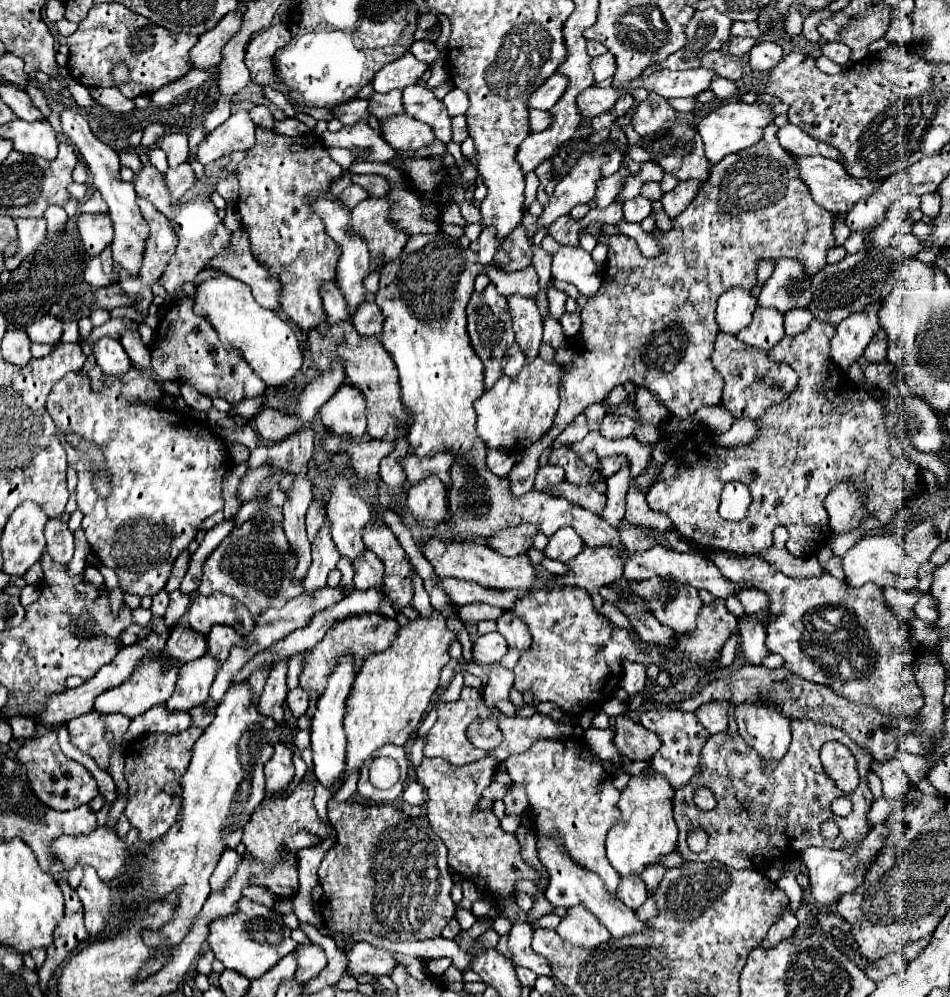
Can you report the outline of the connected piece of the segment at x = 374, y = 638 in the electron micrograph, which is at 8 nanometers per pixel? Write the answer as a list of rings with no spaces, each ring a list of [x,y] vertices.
[[[354,614],[344,620],[334,622],[332,628],[326,632],[326,638],[322,638],[322,642],[318,642],[318,646],[314,646],[314,650],[310,650],[310,654],[304,658],[304,670],[300,674],[300,688],[322,696],[326,682],[328,682],[334,666],[338,664],[340,656],[352,656],[356,662],[356,670],[360,672],[364,660],[372,652],[386,650],[390,646],[390,642],[396,638],[396,632],[398,632],[398,622],[386,620],[378,614]]]

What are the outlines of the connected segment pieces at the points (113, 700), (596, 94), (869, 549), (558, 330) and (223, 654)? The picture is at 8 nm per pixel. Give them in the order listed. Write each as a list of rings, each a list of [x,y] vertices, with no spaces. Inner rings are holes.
[[[162,654],[158,658],[146,658],[146,662],[142,662],[142,666],[136,670],[136,674],[134,674],[134,678],[130,678],[130,682],[124,682],[122,686],[116,686],[116,688],[102,692],[94,702],[94,710],[98,710],[100,714],[118,712],[118,714],[124,714],[128,718],[136,718],[136,716],[144,714],[148,708],[152,708],[154,704],[166,702],[170,698],[170,694],[174,692],[178,668],[162,672],[162,664],[164,664]]]
[[[590,86],[588,90],[584,90],[580,96],[578,96],[578,110],[584,118],[594,118],[594,116],[600,116],[604,112],[608,112],[616,100],[618,100],[618,90],[616,88],[596,88],[596,86]]]
[[[868,534],[854,544],[844,556],[844,574],[850,586],[858,588],[866,582],[874,582],[882,588],[894,586],[902,592],[918,590],[918,564],[906,554],[902,538],[898,534]]]
[[[548,314],[543,323],[543,342],[548,343],[554,350],[566,343],[566,336],[557,320]]]
[[[214,626],[208,634],[208,654],[220,662],[224,662],[230,656],[230,650],[234,646],[246,646],[244,638],[230,630],[230,626]]]

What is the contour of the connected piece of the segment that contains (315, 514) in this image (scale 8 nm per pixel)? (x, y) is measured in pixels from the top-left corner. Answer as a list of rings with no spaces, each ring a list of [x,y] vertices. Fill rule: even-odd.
[[[312,502],[308,508],[308,514],[306,514],[306,528],[308,528],[310,540],[316,536],[318,526],[322,526],[322,522],[324,522],[324,510],[316,502]]]

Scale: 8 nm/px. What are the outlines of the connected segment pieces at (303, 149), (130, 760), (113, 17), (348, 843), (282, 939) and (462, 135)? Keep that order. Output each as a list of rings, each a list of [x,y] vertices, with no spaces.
[[[256,128],[256,146],[248,150],[248,156],[238,164],[240,198],[238,212],[242,214],[242,228],[250,234],[250,250],[254,258],[266,266],[266,270],[280,282],[280,302],[288,318],[306,334],[326,322],[326,312],[322,308],[322,298],[318,290],[326,282],[336,282],[336,264],[340,258],[338,244],[326,234],[324,222],[310,210],[312,200],[318,196],[328,196],[328,186],[334,178],[342,176],[340,164],[336,164],[322,142],[310,136],[282,136],[274,130]]]
[[[208,698],[204,704],[194,706],[188,714],[192,716],[192,724],[188,730],[178,732],[178,734],[146,734],[142,738],[136,738],[134,742],[128,744],[124,750],[126,758],[126,780],[130,784],[130,794],[128,794],[128,804],[126,804],[126,818],[132,824],[132,828],[138,830],[138,838],[144,842],[152,842],[162,838],[170,826],[174,824],[178,810],[180,810],[180,800],[182,800],[182,788],[180,788],[180,776],[186,772],[190,764],[190,752],[194,742],[202,736],[202,732],[210,726],[214,720],[214,708],[216,702]]]
[[[102,4],[94,6],[86,20],[78,24],[78,30],[68,38],[70,58],[68,70],[74,80],[82,82],[86,88],[98,86],[118,86],[112,80],[112,70],[118,62],[130,66],[130,82],[120,84],[120,92],[126,98],[148,96],[168,82],[182,78],[190,70],[188,52],[198,42],[192,34],[172,34],[156,28],[148,18],[142,18],[122,4]]]
[[[328,800],[328,820],[336,828],[338,842],[326,852],[318,872],[324,888],[318,906],[326,928],[344,934],[364,930],[388,940],[440,936],[456,904],[450,898],[452,876],[446,870],[446,846],[432,832],[428,818],[412,818],[392,804]]]
[[[240,898],[236,908],[238,910],[234,914],[210,922],[206,942],[210,944],[216,960],[224,964],[224,968],[236,970],[242,976],[254,980],[260,978],[268,968],[272,968],[280,958],[290,954],[298,944],[290,938],[290,928],[284,926],[282,918],[276,912],[264,908],[262,904],[250,902],[248,898]]]
[[[454,116],[452,118],[452,140],[462,144],[468,138],[468,124],[466,116]]]

